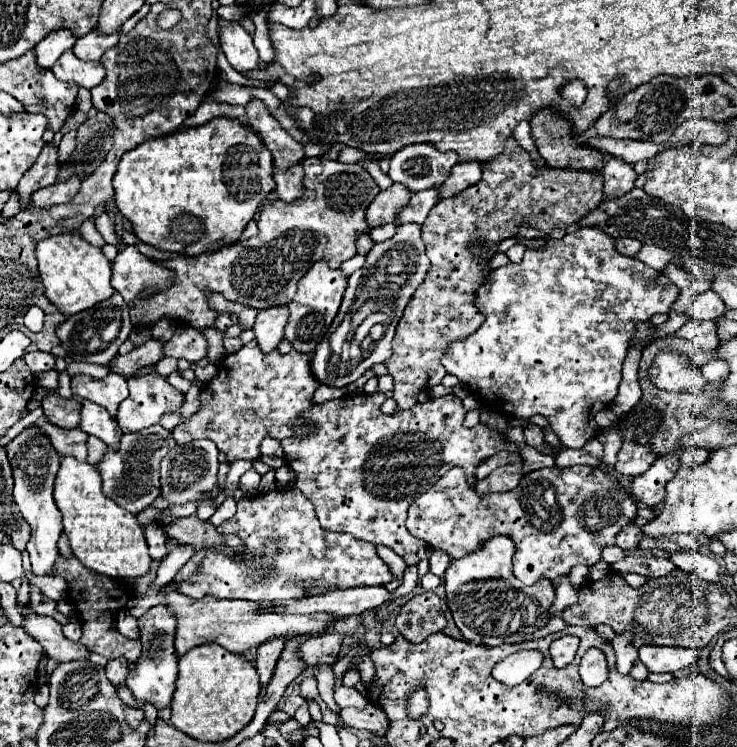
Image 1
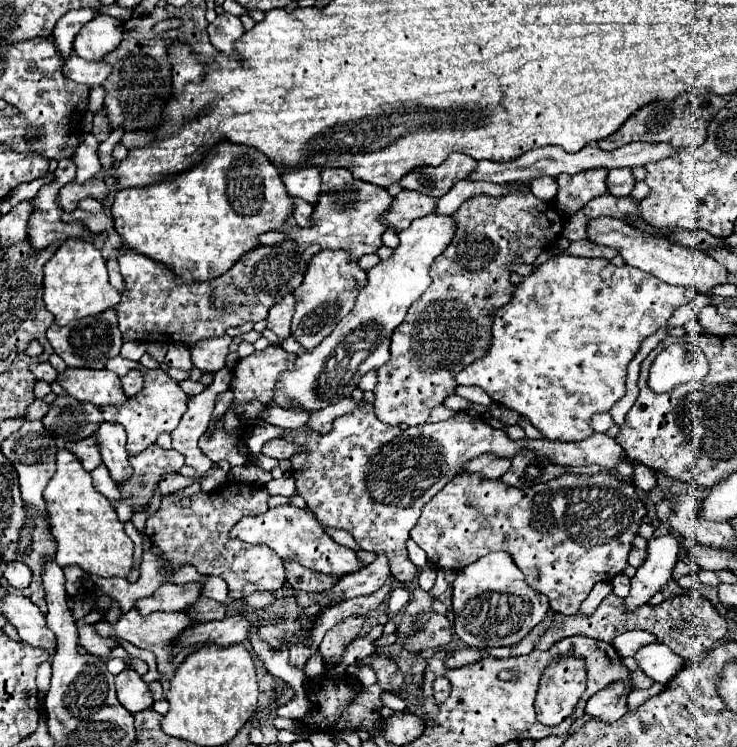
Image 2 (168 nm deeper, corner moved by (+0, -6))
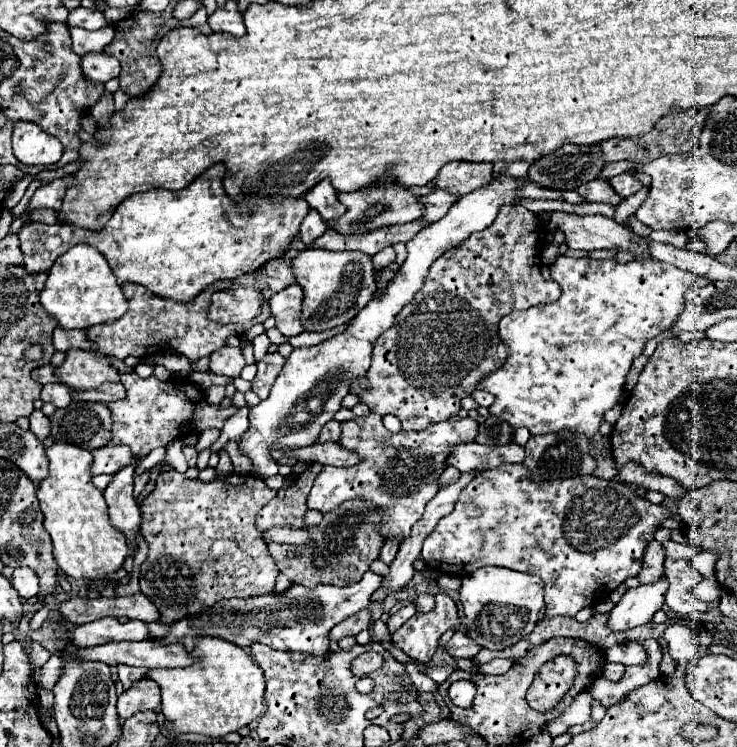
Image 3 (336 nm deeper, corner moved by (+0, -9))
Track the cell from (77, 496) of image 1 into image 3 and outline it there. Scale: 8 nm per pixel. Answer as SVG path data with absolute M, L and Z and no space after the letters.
M55 442L47 448L49 476L37 484L37 500L43 512L43 526L53 540L53 556L69 578L97 580L123 566L127 540L111 528L103 492L91 482L91 452L69 442Z

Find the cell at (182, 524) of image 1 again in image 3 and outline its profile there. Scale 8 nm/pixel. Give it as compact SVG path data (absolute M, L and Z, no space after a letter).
M165 470L157 476L155 490L141 502L141 534L149 544L147 560L141 564L139 582L141 592L157 604L159 622L173 624L203 608L213 606L223 598L249 598L263 596L275 590L279 568L271 558L261 532L255 528L259 510L275 498L277 490L265 486L263 478L253 474L227 474L215 476L211 482L191 480L175 470Z

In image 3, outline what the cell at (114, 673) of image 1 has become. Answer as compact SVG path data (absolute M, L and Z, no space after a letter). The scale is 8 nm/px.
M145 678L141 682L137 682L133 688L125 690L119 694L117 698L117 712L123 720L131 718L135 712L141 710L157 710L161 704L161 696L159 696L159 686Z

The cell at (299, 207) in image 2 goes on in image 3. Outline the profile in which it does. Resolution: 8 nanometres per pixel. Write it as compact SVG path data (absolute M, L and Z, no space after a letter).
M311 210L311 212L305 216L303 224L301 224L301 240L305 242L305 246L309 246L309 244L313 244L319 236L323 236L325 230L327 230L327 224L325 224L323 218L319 216L319 212L317 212L317 210Z

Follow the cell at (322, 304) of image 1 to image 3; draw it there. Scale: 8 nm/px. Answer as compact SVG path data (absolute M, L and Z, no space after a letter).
M307 248L291 260L291 268L305 296L309 296L309 300L303 304L303 310L309 310L309 330L315 332L331 330L355 318L355 314L359 314L359 310L371 300L373 292L377 290L371 256L363 252L331 252Z

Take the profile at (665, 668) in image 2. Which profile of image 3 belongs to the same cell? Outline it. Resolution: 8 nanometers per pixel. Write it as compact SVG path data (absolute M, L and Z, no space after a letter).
M623 642L607 650L607 660L631 666L631 664L643 664L647 660L647 654L639 642Z

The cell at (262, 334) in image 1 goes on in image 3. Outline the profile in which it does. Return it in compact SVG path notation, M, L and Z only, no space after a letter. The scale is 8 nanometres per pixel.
M299 284L287 286L287 290L281 290L271 298L271 314L277 320L277 330L283 336L297 336L303 332L299 314L303 304L303 290Z

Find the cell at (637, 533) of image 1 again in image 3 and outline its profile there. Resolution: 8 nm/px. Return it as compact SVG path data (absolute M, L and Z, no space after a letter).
M653 540L647 550L645 550L645 558L643 558L643 568L639 572L639 582L641 584L651 584L659 578L663 578L663 560L665 560L665 550L663 544Z

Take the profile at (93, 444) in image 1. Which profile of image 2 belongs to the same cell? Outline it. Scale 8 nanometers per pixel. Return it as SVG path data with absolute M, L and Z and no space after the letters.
M99 465L99 467L95 467L95 471L93 471L91 475L93 475L93 485L95 485L95 489L101 491L107 499L115 499L115 497L119 495L119 489L117 489L115 481L111 479L107 467Z

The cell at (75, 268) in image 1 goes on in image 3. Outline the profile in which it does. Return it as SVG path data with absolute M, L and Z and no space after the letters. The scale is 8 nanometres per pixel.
M77 244L55 260L41 292L41 304L53 318L57 318L59 326L67 330L115 322L129 308L121 284L111 272L105 256L87 244Z

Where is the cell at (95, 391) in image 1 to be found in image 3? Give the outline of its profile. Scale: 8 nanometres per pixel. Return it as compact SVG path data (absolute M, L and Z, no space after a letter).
M75 348L65 352L65 362L55 368L55 376L61 384L77 390L97 388L103 382L119 382L119 372L107 362L107 358Z

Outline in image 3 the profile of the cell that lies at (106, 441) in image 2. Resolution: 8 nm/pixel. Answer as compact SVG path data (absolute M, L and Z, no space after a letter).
M133 466L123 468L113 476L113 482L105 488L105 500L109 504L109 520L115 530L127 538L127 546L133 552L139 550L139 526L141 512L133 498Z

